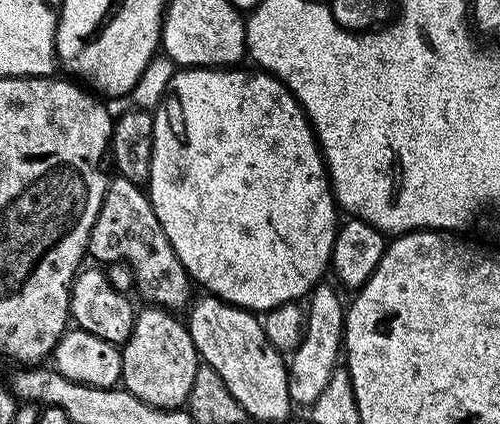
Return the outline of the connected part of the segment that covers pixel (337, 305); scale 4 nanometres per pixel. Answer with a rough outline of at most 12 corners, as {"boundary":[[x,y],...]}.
{"boundary":[[313,286],[288,363],[293,404],[310,407],[337,370],[346,307]]}

